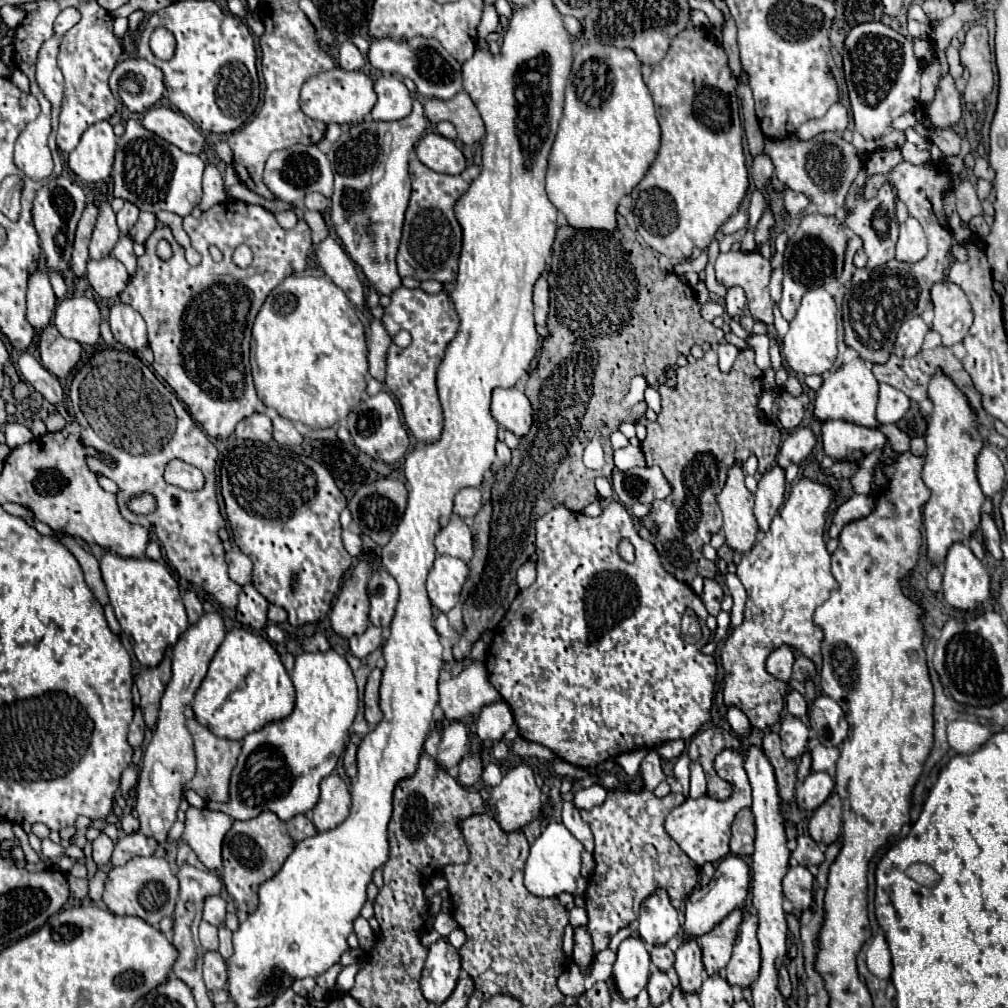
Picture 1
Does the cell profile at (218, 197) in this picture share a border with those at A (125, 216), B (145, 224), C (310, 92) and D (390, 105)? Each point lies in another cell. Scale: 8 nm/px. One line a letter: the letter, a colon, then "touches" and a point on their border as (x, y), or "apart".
A: apart
B: apart
C: apart
D: apart

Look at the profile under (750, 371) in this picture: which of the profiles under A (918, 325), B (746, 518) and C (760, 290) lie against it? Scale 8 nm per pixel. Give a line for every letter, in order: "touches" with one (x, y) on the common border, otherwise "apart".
A: apart
B: touches (721, 490)
C: apart

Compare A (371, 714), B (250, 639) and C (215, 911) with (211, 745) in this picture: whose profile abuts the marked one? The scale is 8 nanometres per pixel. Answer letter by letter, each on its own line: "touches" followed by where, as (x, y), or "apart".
A: apart
B: touches (213, 733)
C: apart

